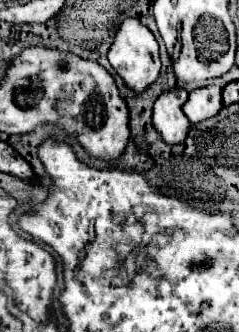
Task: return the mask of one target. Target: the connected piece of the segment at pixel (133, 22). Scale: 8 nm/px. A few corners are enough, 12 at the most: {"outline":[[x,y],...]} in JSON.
{"outline":[[126,18],[108,50],[112,68],[144,92],[160,74],[158,42]]}

